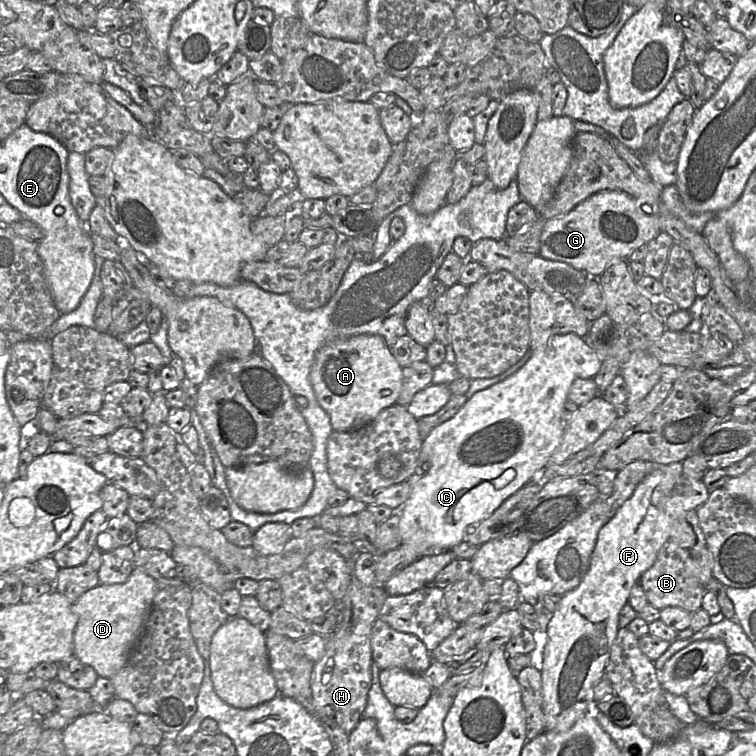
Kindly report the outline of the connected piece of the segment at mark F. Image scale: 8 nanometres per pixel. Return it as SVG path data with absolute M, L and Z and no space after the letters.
M680 463L657 467L636 486L631 497L600 529L589 568L580 585L564 595L546 629L546 644L542 660L542 695L546 731L565 732L588 712L593 714L593 689L604 677L612 645L619 631L619 615L628 602L632 588L656 561L660 549L668 542L675 520L691 510L697 510L710 491L702 481L682 474Z

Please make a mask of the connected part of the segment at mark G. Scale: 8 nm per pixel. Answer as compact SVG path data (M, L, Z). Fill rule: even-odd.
M600 191L579 203L567 214L544 220L539 255L549 260L565 262L590 277L598 278L608 266L617 260L628 259L635 249L646 245L661 232L659 212L657 215L647 214L642 205L625 192Z

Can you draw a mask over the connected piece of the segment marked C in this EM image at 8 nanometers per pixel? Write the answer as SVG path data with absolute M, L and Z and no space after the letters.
M574 333L552 335L517 372L476 392L452 418L435 427L423 440L410 497L399 510L402 545L412 547L419 557L451 551L464 542L466 533L474 526L533 481L562 442L562 412L572 383L576 379L593 379L601 364L584 337Z

